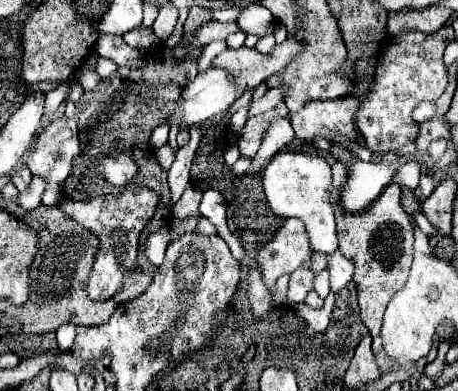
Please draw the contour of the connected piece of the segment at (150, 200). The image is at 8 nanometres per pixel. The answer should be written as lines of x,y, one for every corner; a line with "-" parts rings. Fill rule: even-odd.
126,187
120,195
102,195
88,201
66,201
60,205
70,219
86,227
100,241
96,261
92,265
86,293
92,301
106,301
122,287
126,273
132,269
138,253
138,237
144,225
150,221
160,203
158,193
146,187
-
122,197
122,199
120,199

